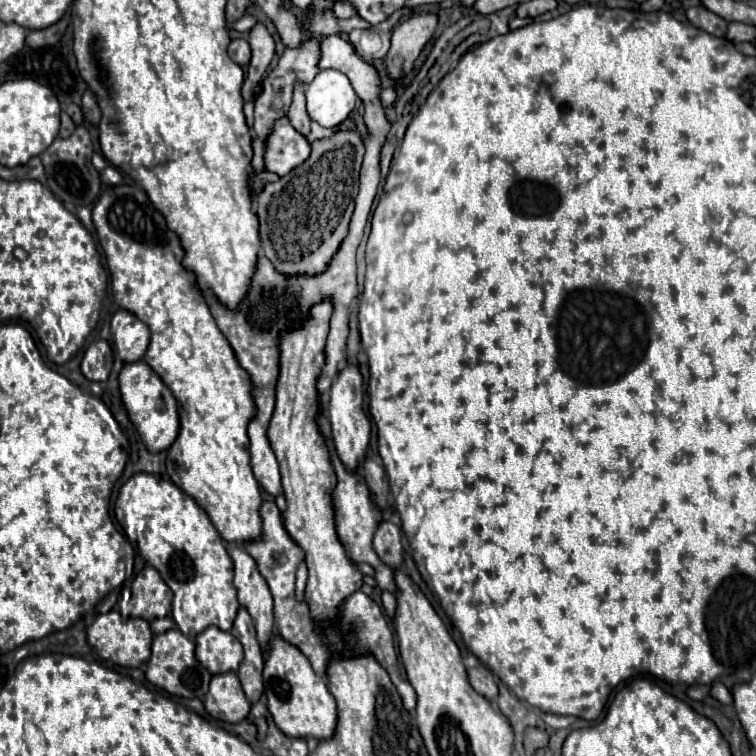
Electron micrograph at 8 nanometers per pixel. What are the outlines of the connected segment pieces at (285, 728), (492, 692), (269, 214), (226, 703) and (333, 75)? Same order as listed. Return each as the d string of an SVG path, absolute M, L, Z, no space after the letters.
M277 633L269 641L265 653L263 683L269 701L269 711L277 727L285 735L303 737L303 739L315 737L317 741L321 741L321 739L329 739L335 733L337 705L335 705L335 697L327 689L325 679L313 671L309 659L295 645L291 645Z
M477 667L469 671L469 681L475 691L479 691L487 701L493 701L497 697L497 683L487 667Z
M357 129L339 131L337 137L327 137L327 139L315 141L311 145L311 157L305 163L301 163L291 173L281 177L277 183L267 183L263 187L263 191L259 193L259 199L257 199L257 215L259 215L259 223L261 223L263 253L267 255L267 259L271 259L271 263L275 265L275 269L279 273L283 273L283 275L319 275L319 273L327 271L335 251L339 251L339 243L343 243L343 239L347 237L347 231L349 231L349 221L351 221L351 215L353 215L353 209L355 209L355 195L359 193L359 171L361 171L361 165L363 165L363 155L365 155L365 137Z
M237 673L213 675L205 697L205 711L227 723L241 723L249 715L251 703L245 699Z
M323 69L305 89L305 95L309 117L323 127L335 127L345 121L357 103L351 81L335 69Z

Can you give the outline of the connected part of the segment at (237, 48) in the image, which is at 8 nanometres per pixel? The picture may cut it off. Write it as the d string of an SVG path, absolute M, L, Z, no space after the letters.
M235 39L235 41L231 41L231 45L229 45L229 57L231 57L237 65L247 67L249 61L251 61L251 47L249 47L249 43L247 43L245 39Z

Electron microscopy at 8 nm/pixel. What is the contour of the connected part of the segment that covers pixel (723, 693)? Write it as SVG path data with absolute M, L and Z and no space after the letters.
M720 682L712 685L710 695L721 704L730 705L733 703L731 691Z

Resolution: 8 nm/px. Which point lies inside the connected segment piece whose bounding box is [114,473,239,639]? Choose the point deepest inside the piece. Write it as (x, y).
(173, 534)

